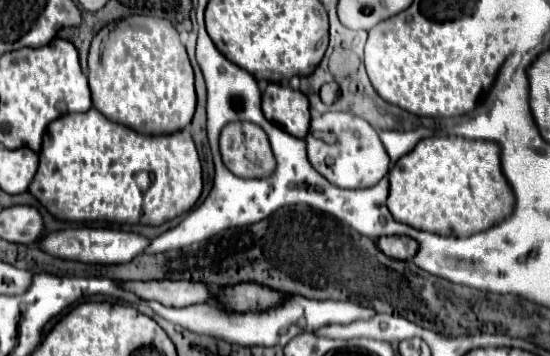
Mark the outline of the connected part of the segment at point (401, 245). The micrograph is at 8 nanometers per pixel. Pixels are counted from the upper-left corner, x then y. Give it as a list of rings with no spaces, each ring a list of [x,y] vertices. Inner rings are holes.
[[[382,236],[382,238],[376,238],[374,244],[382,254],[400,262],[412,260],[418,252],[418,242],[408,236]]]

